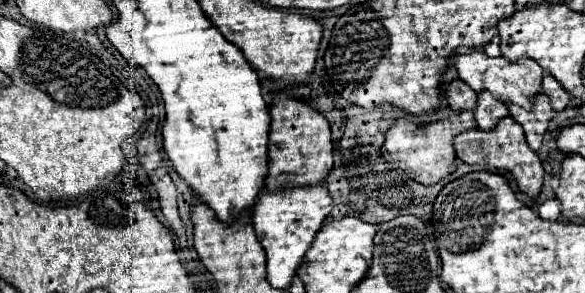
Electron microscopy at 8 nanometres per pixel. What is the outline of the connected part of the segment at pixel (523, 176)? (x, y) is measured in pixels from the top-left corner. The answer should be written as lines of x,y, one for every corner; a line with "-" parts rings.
503,117
497,121
497,125
491,131
481,131
481,129
469,129
463,131
455,137
455,151
457,157
463,163
477,163
483,165
487,169
497,169
497,171
509,171
519,189
531,197
537,197
541,183
543,183
543,167
541,167
541,159
537,157
535,151
531,151
527,147
525,141
525,133
521,129
521,125
513,119
513,117

